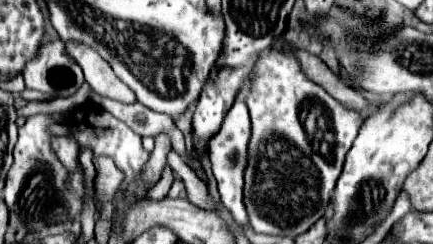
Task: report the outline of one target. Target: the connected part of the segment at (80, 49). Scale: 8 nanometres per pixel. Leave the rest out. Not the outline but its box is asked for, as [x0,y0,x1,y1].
[67,43,137,103]

